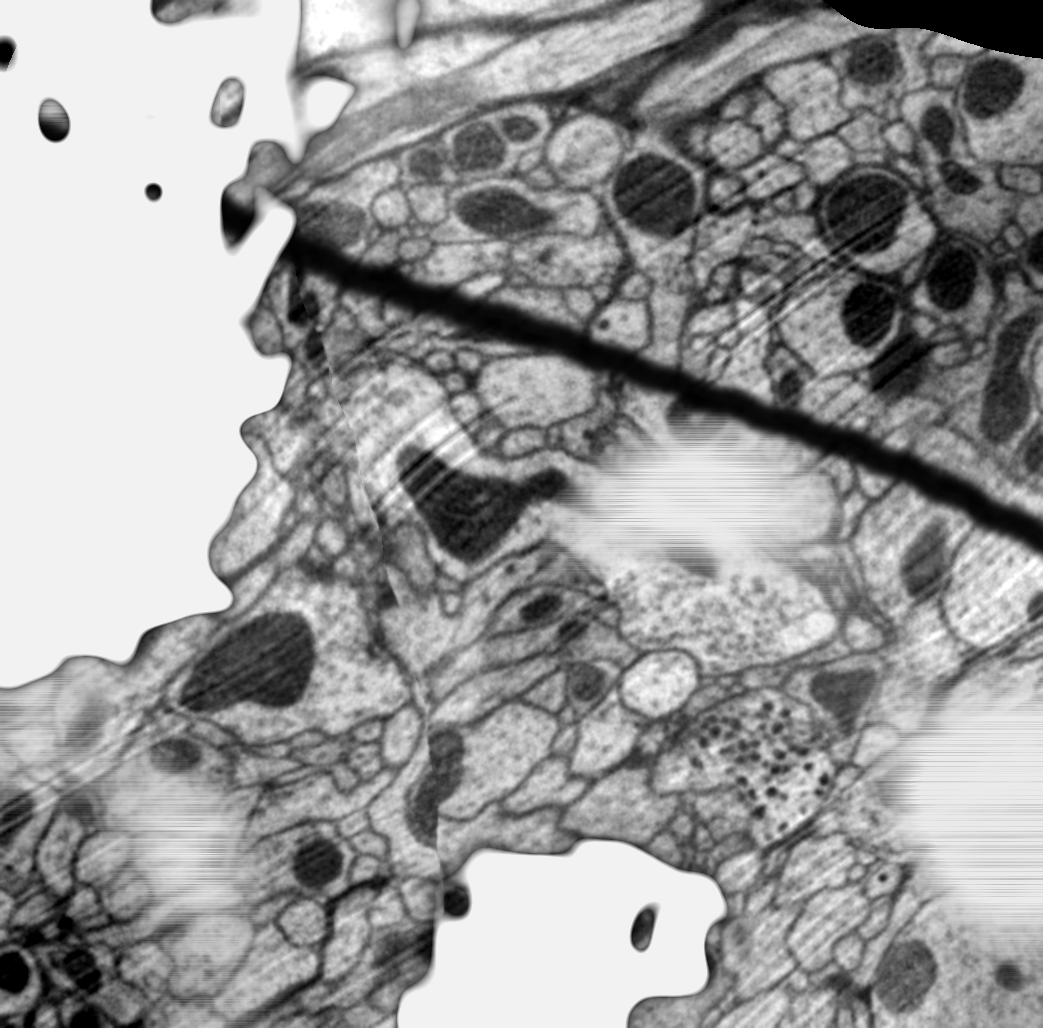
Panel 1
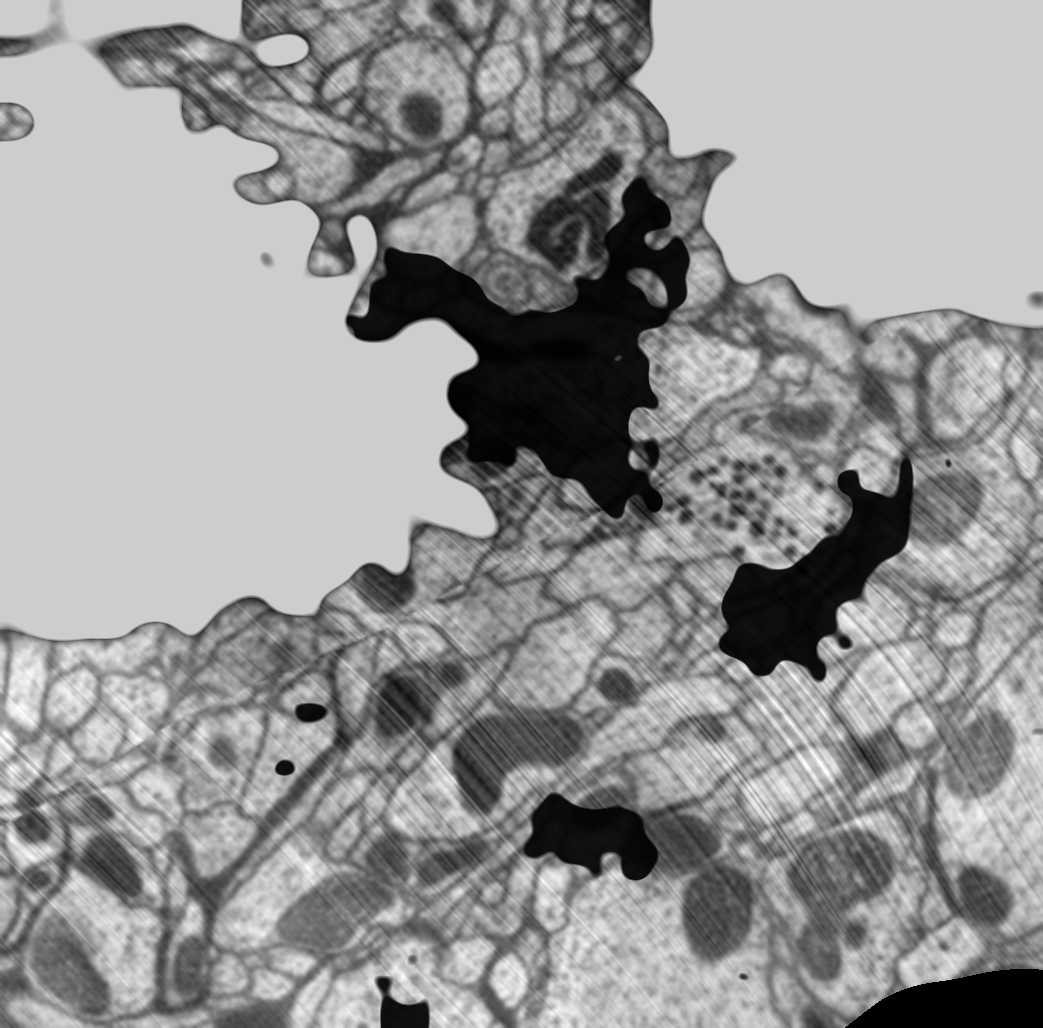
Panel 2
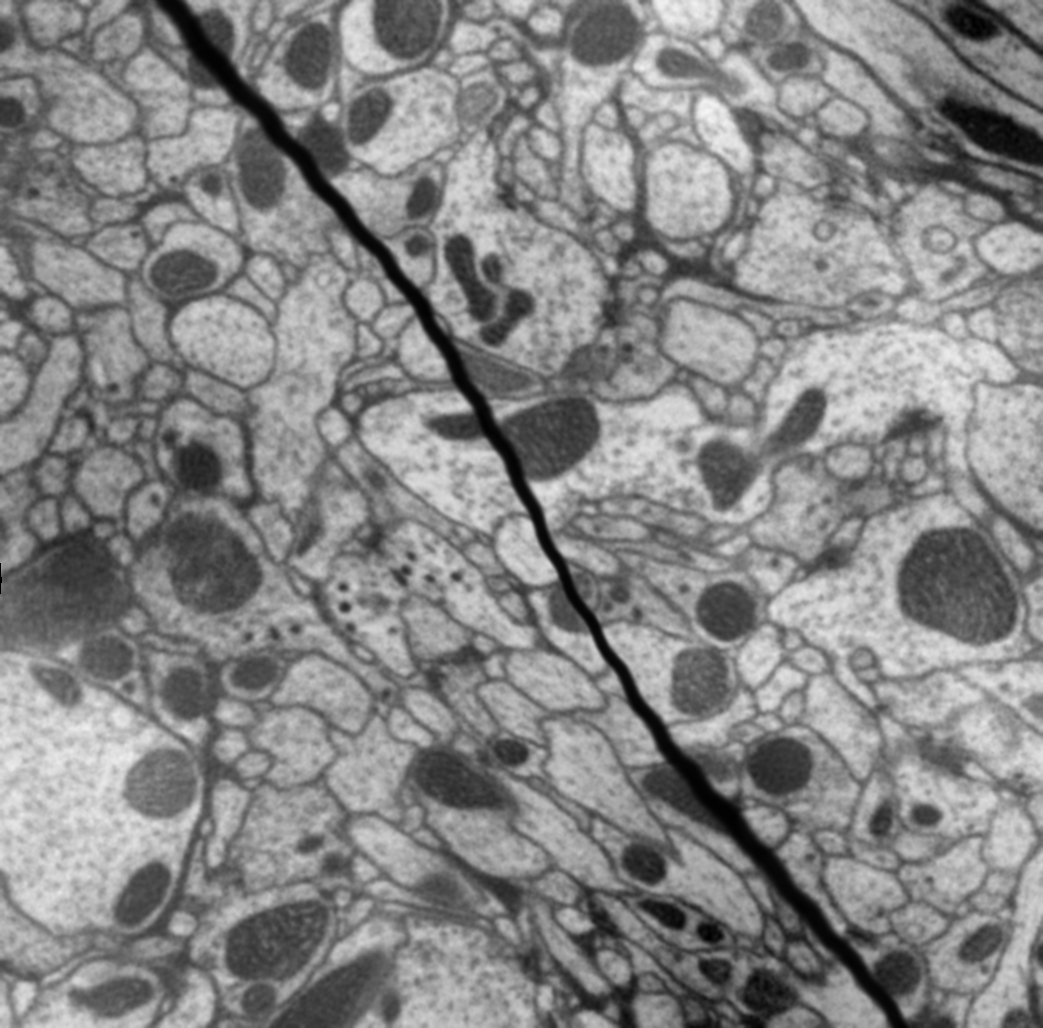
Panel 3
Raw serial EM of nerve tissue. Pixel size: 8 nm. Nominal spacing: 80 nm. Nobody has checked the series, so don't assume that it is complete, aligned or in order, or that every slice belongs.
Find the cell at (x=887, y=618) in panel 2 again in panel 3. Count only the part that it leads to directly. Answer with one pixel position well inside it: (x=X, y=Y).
(x=309, y=680)

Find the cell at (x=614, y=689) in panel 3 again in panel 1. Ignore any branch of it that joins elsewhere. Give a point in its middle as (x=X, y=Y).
(x=549, y=784)

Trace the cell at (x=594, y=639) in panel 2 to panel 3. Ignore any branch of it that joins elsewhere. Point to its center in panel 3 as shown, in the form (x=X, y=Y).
(x=583, y=771)

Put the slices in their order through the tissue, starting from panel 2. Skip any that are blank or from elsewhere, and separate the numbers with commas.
2, 1, 3

